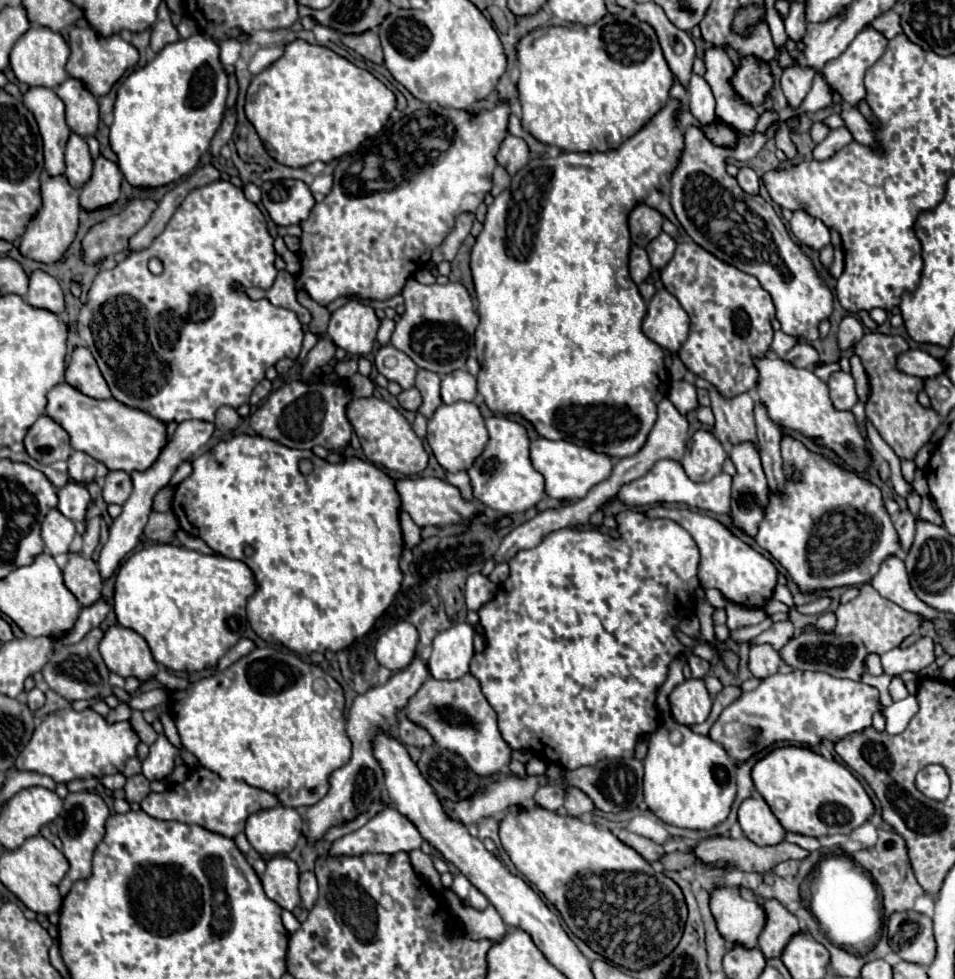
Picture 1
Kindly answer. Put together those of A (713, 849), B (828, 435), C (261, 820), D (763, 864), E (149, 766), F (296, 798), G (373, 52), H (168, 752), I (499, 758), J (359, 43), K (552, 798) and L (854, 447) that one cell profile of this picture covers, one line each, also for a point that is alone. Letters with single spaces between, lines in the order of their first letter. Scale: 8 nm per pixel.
A D
B L
C
E H
F
G J
I
K

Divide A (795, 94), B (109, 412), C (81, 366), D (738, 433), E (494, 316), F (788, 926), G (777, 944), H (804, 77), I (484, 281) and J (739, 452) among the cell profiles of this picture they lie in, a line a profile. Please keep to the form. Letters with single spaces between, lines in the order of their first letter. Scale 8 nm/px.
A H
B
C
D
E I
F G
J

